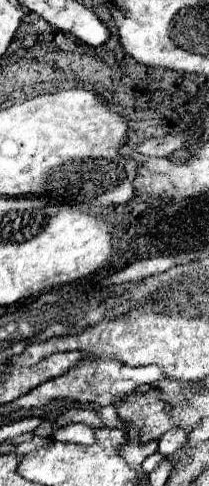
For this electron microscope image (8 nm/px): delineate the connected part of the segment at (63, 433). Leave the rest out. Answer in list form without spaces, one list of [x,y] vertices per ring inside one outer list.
[[[76,423],[76,425],[68,425],[62,429],[56,429],[52,433],[52,437],[56,441],[70,441],[70,443],[82,443],[82,445],[94,445],[94,429],[86,427],[84,423]]]

